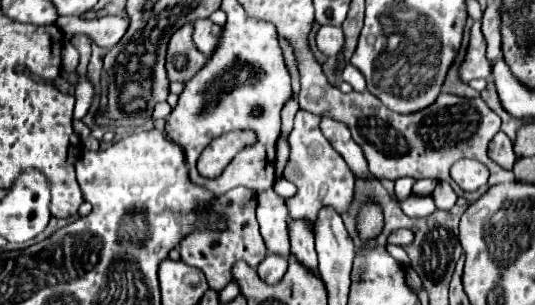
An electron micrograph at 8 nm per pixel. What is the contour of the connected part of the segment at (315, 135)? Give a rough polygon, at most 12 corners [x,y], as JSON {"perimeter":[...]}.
{"perimeter":[[298,110],[284,178],[298,186],[290,218],[314,226],[354,200],[354,174],[320,132]]}

